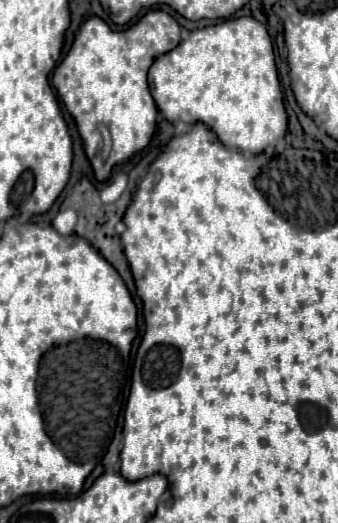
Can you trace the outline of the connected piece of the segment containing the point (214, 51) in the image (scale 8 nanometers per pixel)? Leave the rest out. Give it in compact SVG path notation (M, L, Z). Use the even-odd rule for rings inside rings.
M253 17L225 19L221 23L191 31L189 37L183 39L173 51L155 57L149 69L149 87L159 111L163 117L167 117L167 121L181 119L189 125L201 121L209 125L229 149L255 155L287 135L287 113L277 77L271 37L265 25Z

